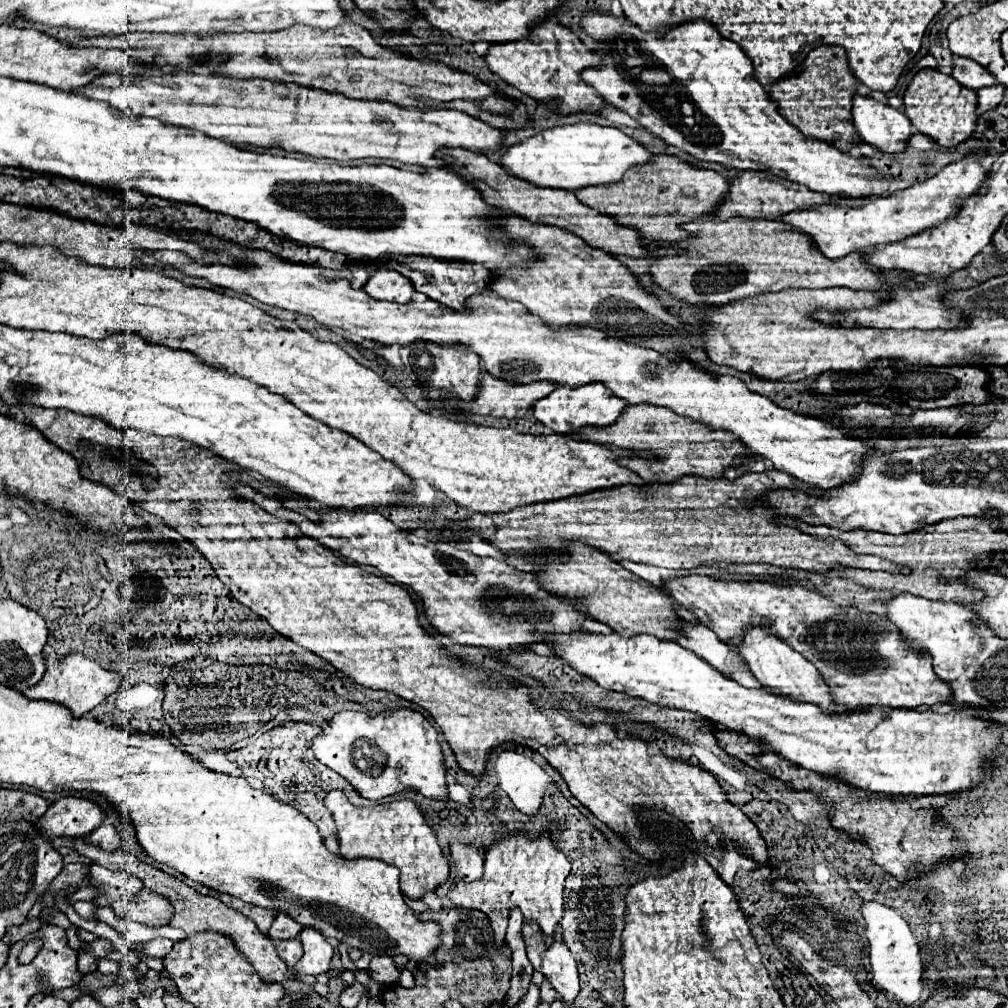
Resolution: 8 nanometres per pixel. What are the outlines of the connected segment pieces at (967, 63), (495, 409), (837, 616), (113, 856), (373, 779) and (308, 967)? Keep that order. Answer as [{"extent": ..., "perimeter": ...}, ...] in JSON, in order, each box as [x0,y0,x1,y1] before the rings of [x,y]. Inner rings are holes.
[{"extent":[953,57,995,91],"perimeter":[[[955,57],[955,67],[953,67],[953,77],[963,83],[963,87],[969,87],[973,91],[981,87],[995,85],[995,77],[979,63],[967,57]]]},{"extent":[467,371,557,419],"perimeter":[[[483,371],[479,395],[475,395],[475,401],[471,399],[471,403],[467,403],[467,413],[517,419],[523,417],[537,399],[543,399],[543,395],[549,395],[555,387],[557,383],[503,383],[503,379],[495,379]]]},{"extent":[665,575,951,711],"perimeter":[[[683,575],[669,579],[665,587],[673,599],[693,611],[703,625],[733,649],[739,649],[739,643],[743,643],[747,625],[757,625],[767,627],[767,631],[775,633],[775,637],[783,639],[795,651],[811,655],[807,659],[817,667],[827,687],[831,687],[835,701],[845,705],[847,711],[871,705],[915,709],[951,699],[951,689],[933,673],[929,655],[905,645],[895,627],[875,613],[855,609],[853,617],[847,605],[837,605],[799,585],[777,587],[771,583],[717,581],[705,575]]]},{"extent":[65,837,313,993],"perimeter":[[[79,837],[79,839],[65,839],[65,841],[67,841],[67,845],[73,847],[77,853],[89,857],[93,863],[103,865],[103,867],[113,869],[113,871],[123,869],[123,871],[127,871],[127,873],[139,877],[147,889],[151,889],[151,891],[155,891],[155,893],[161,893],[161,895],[165,895],[167,899],[171,899],[171,903],[173,903],[175,909],[177,909],[177,911],[175,911],[175,917],[177,917],[175,927],[183,929],[185,933],[199,933],[199,931],[209,931],[209,929],[211,929],[211,931],[217,931],[217,933],[223,933],[223,935],[231,935],[231,939],[235,941],[235,945],[239,947],[239,951],[247,957],[247,961],[255,967],[255,971],[257,971],[267,983],[273,983],[273,981],[275,981],[275,983],[281,983],[289,993],[313,993],[311,985],[293,979],[293,975],[291,975],[291,971],[287,969],[287,965],[279,959],[277,949],[275,949],[275,945],[271,943],[271,939],[265,937],[265,935],[257,929],[257,925],[255,925],[251,919],[247,919],[243,913],[239,913],[239,911],[227,907],[223,901],[219,901],[219,899],[215,899],[215,897],[207,897],[207,895],[201,895],[201,893],[193,891],[193,889],[187,887],[181,879],[171,877],[171,875],[167,875],[167,873],[155,869],[153,865],[147,865],[147,863],[139,861],[135,855],[125,853],[123,849],[103,851],[101,847],[95,847],[93,843],[87,843],[83,837]]]},{"extent":[311,707,447,801],"perimeter":[[[399,707],[375,717],[361,711],[339,711],[329,721],[327,733],[313,739],[311,751],[323,765],[345,777],[365,799],[379,801],[407,789],[431,799],[447,799],[439,733],[419,711]]]},{"extent":[291,927,333,975],"perimeter":[[[305,927],[301,931],[299,939],[303,943],[305,953],[291,971],[301,973],[301,975],[319,975],[319,973],[329,971],[333,947],[327,943],[327,939],[321,935],[321,931],[317,931],[313,927]]]}]

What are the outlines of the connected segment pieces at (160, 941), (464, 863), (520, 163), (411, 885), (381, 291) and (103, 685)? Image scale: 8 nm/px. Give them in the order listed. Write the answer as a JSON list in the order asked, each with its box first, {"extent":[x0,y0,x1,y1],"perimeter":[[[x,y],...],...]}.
[{"extent":[141,937,173,957],"perimeter":[[[157,937],[157,939],[151,939],[145,945],[141,945],[141,951],[147,957],[165,957],[171,951],[171,947],[173,947],[173,941],[171,939]]]},{"extent":[451,843,483,881],"perimeter":[[[451,843],[451,855],[459,865],[459,877],[475,881],[483,875],[483,857],[473,843]]]},{"extent":[501,123,653,191],"perimeter":[[[575,123],[543,129],[537,135],[511,145],[501,155],[501,165],[507,169],[507,173],[533,185],[579,191],[589,185],[619,183],[631,167],[651,163],[651,157],[653,153],[647,147],[635,143],[635,139],[617,127]]]},{"extent":[325,791,449,899],"perimeter":[[[329,791],[325,807],[333,813],[339,829],[337,839],[341,845],[341,857],[375,857],[395,865],[401,871],[401,891],[411,899],[421,899],[427,891],[447,881],[449,861],[445,859],[433,829],[427,825],[423,813],[411,799],[373,807],[355,807],[343,791]]]},{"extent":[365,269,413,303],"perimeter":[[[377,269],[365,283],[365,293],[373,299],[393,301],[393,303],[409,303],[413,293],[413,283],[407,281],[405,275],[399,275],[391,269]]]},{"extent":[21,653,123,717],"perimeter":[[[69,653],[65,657],[47,657],[47,671],[43,675],[43,679],[35,685],[35,687],[29,687],[27,691],[21,691],[25,697],[29,699],[47,699],[47,701],[55,701],[55,703],[61,703],[65,707],[71,709],[71,713],[75,717],[81,717],[85,713],[89,713],[93,707],[97,707],[101,701],[105,701],[109,695],[113,695],[123,683],[123,677],[117,673],[117,671],[105,671],[95,659],[83,655],[83,653]]]}]

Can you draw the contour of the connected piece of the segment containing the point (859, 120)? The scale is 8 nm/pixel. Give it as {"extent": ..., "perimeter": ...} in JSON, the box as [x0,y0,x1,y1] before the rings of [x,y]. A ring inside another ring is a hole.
{"extent":[851,95,913,153],"perimeter":[[[855,95],[851,115],[857,135],[865,143],[887,153],[903,151],[907,137],[913,135],[913,125],[907,115],[873,97]]]}

